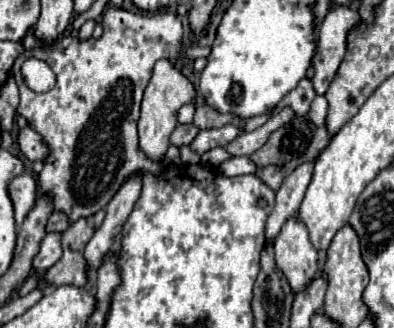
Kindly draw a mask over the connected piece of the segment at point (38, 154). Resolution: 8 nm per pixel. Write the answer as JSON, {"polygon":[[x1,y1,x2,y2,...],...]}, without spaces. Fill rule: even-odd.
{"polygon":[[26,126,26,128,20,130,18,144,20,144,20,150,26,154,26,158,32,160,32,162,44,160,50,154,50,148,44,142,44,138,36,130,32,130,30,126]]}

